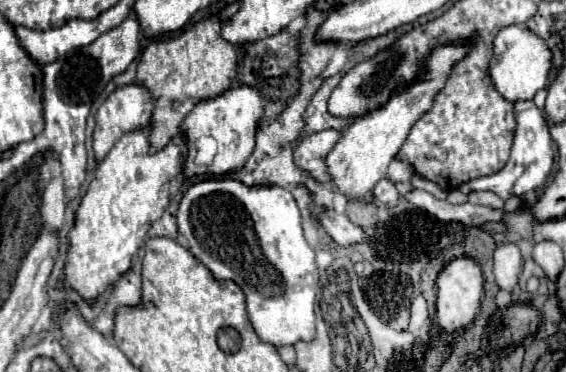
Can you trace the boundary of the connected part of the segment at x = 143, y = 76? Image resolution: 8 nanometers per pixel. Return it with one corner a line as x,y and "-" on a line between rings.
211,16
171,40
151,42
141,54
135,82
147,88
153,96
149,154
159,152
171,142
171,138
179,132
183,118
197,102
215,98
231,88
233,76
237,74
237,60
241,58
241,46
227,44
221,38
221,26
223,22
217,16

